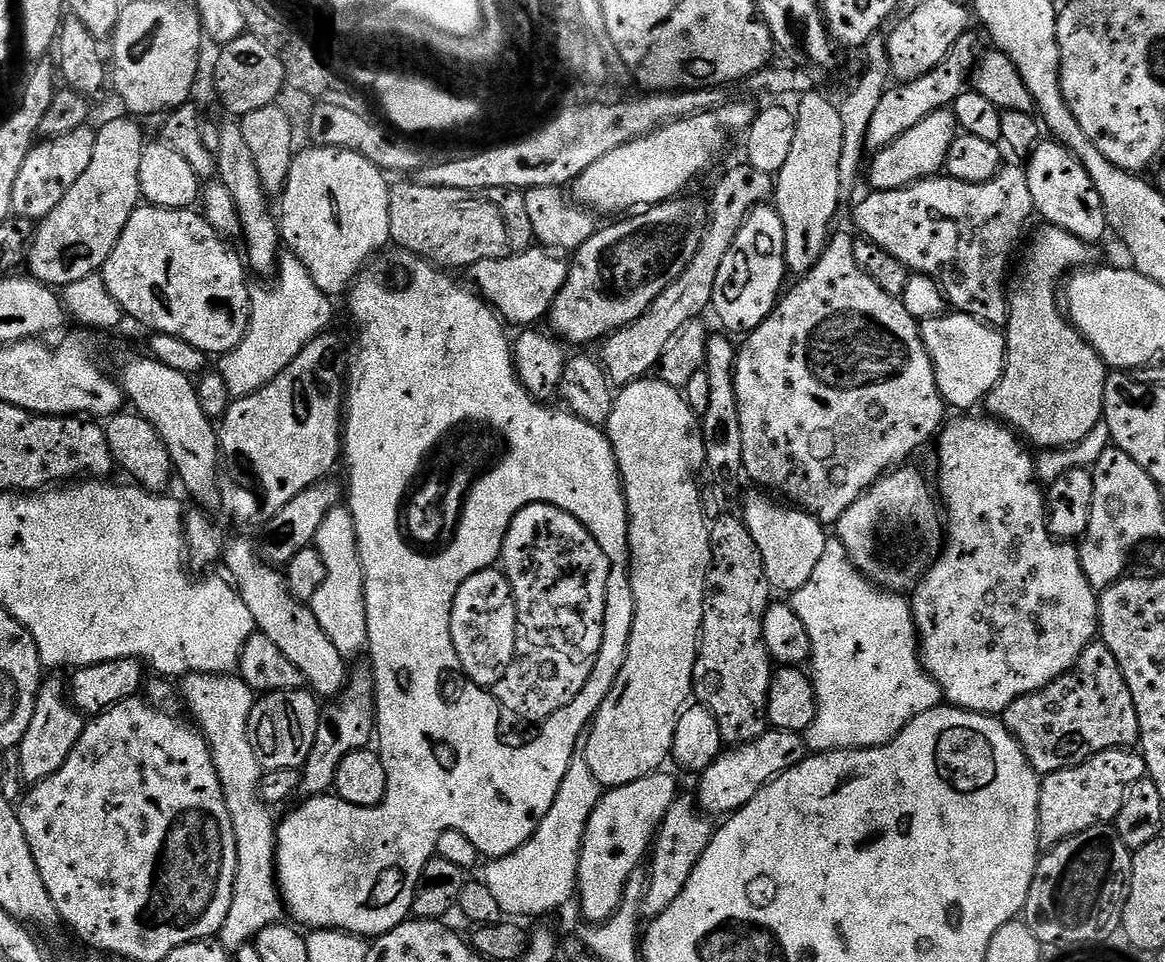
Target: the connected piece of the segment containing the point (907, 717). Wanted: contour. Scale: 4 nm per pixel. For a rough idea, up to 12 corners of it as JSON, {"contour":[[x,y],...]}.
{"contour":[[829,538],[791,593],[809,753],[877,748],[941,707],[911,603]]}

